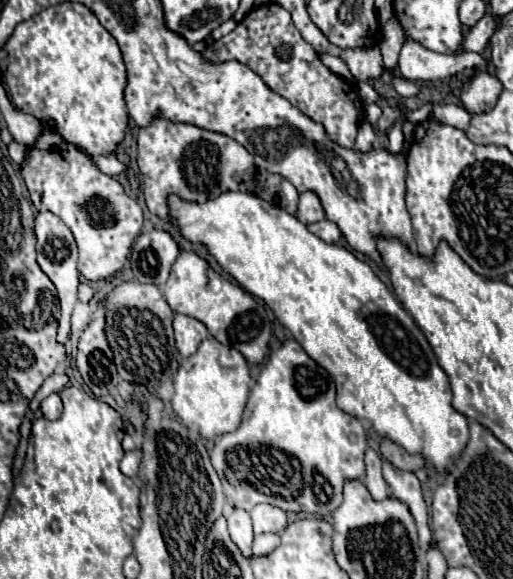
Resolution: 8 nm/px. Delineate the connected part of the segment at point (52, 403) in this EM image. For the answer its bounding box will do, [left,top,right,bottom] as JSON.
[40,393,62,419]

